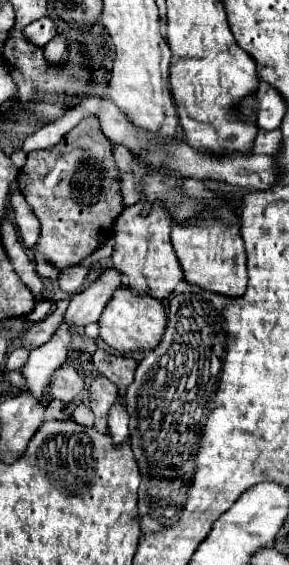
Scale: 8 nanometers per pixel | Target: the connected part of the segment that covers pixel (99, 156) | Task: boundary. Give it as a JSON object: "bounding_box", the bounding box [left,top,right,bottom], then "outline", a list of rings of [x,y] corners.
{"bounding_box":[17,117,121,271],"outline":[[[85,117],[59,145],[29,153],[17,185],[41,221],[37,249],[61,271],[77,265],[109,239],[113,221],[121,213],[119,169],[113,161],[111,143],[103,137],[95,117]]]}

